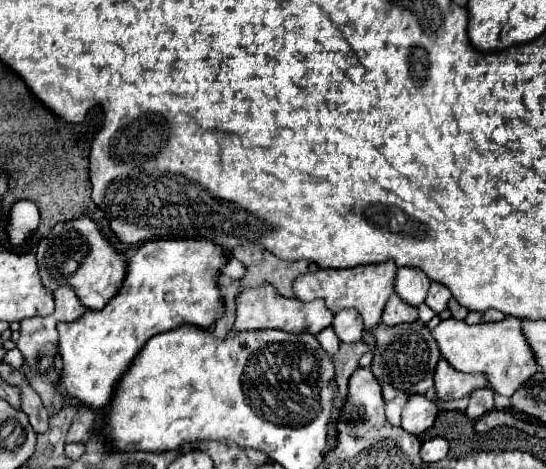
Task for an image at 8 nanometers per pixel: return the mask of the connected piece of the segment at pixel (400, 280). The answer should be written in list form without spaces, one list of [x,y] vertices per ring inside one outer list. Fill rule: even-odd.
[[[399,268],[397,270],[397,280],[395,280],[395,292],[411,306],[419,306],[425,296],[427,290],[431,286],[431,280],[425,276],[425,272],[421,272],[419,268]]]

